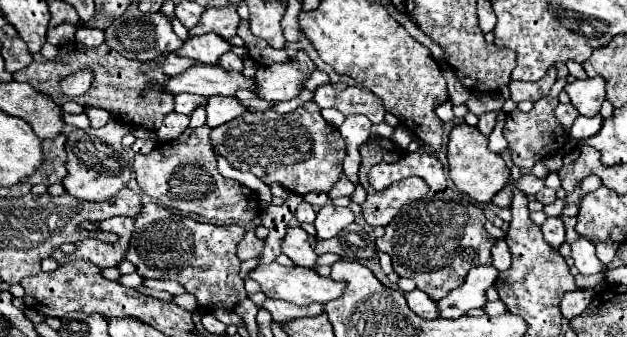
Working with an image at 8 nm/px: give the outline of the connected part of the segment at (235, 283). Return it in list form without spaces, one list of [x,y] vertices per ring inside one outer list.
[[[149,202],[143,204],[141,212],[133,218],[133,234],[125,260],[129,260],[143,278],[169,278],[179,282],[189,294],[195,296],[199,310],[233,310],[247,298],[243,280],[239,278],[241,262],[235,254],[243,232],[245,230],[237,224],[217,226],[197,222],[189,216],[181,216],[179,212]]]

